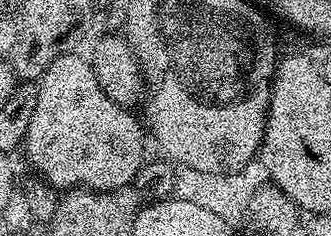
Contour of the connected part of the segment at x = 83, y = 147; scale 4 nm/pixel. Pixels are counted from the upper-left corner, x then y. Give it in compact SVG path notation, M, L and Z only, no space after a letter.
M74 51L71 53L65 53L59 59L55 59L55 63L51 63L51 67L47 67L47 71L40 77L40 79L36 82L35 88L37 88L37 102L32 102L32 117L29 123L29 129L26 131L25 139L23 142L23 152L25 151L26 155L29 156L29 161L31 164L34 165L35 168L38 169L39 172L42 173L43 176L46 177L47 180L50 181L51 184L54 185L55 188L59 189L58 191L65 191L68 190L70 187L84 187L86 189L92 191L117 191L115 189L121 189L124 185L133 185L134 182L137 180L137 172L141 169L142 165L146 164L147 156L145 157L145 137L147 141L147 133L146 130L143 128L142 122L139 120L137 122L137 117L133 114L133 111L130 111L126 106L120 105L119 103L115 103L110 99L107 95L107 91L103 91L103 87L99 87L99 79L95 79L95 71L93 70L92 64L88 60L85 61L83 58L80 57L80 52Z

